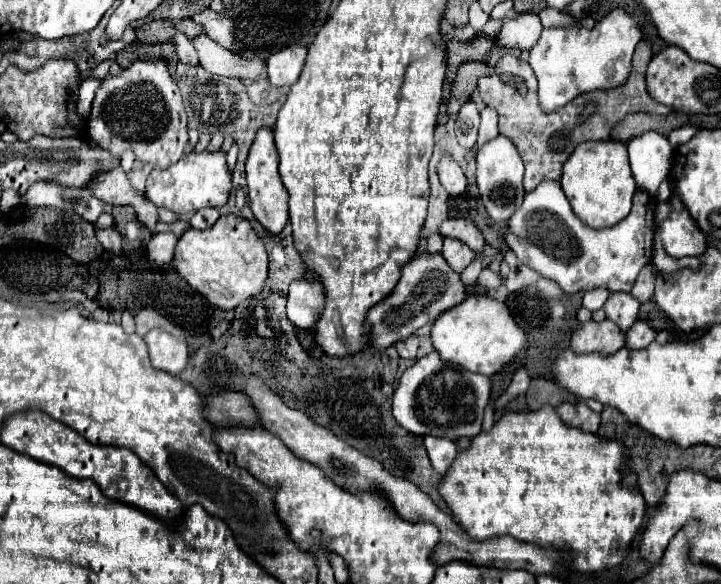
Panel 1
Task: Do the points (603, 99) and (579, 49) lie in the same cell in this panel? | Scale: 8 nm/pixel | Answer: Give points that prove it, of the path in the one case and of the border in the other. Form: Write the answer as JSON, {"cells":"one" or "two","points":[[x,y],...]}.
{"cells":"two","points":[[549,111],[562,108],[562,106],[571,102],[574,98],[586,92],[625,86],[631,74],[631,63],[633,62],[635,49],[638,45]]}

